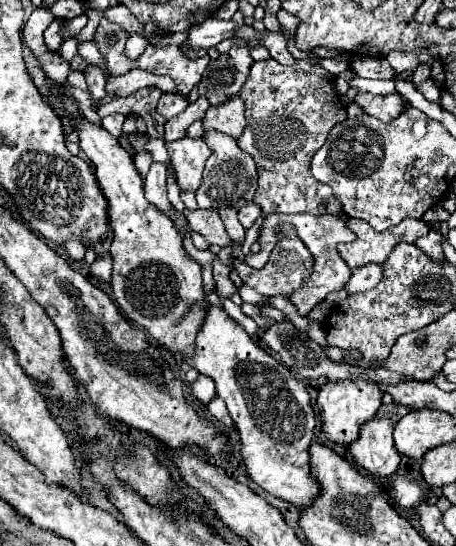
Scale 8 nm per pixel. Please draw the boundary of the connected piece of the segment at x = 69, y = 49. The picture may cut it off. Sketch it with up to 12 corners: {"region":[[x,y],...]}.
{"region":[[67,39],[59,50],[61,57],[71,62],[77,55],[77,40]]}

